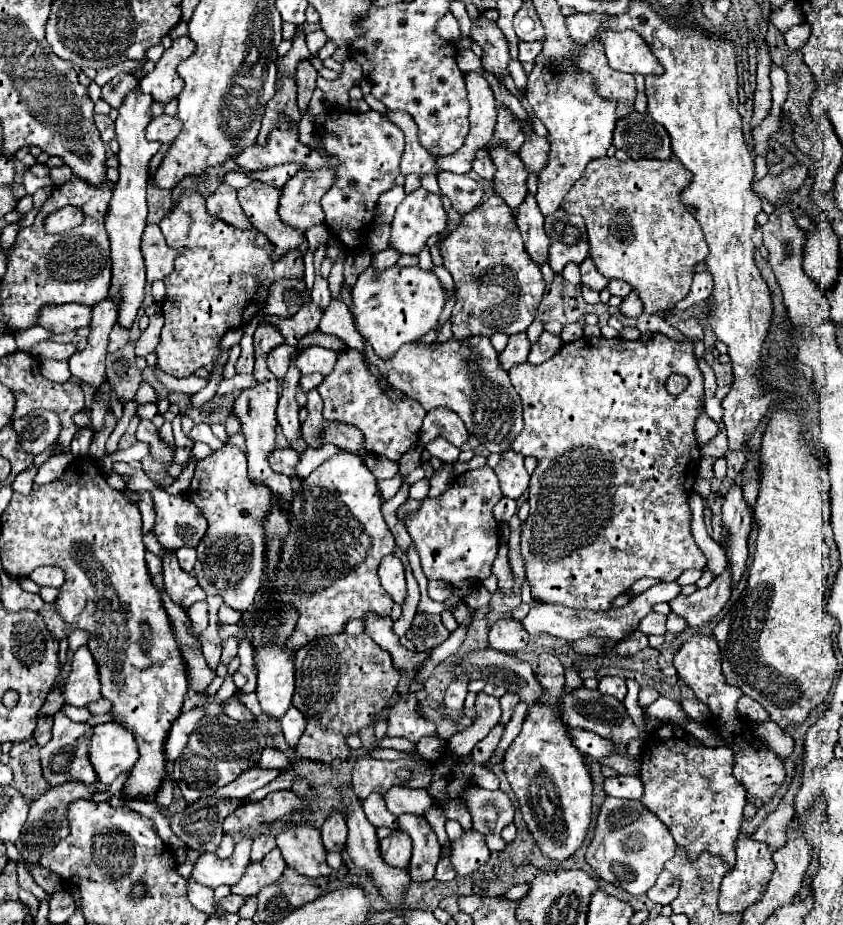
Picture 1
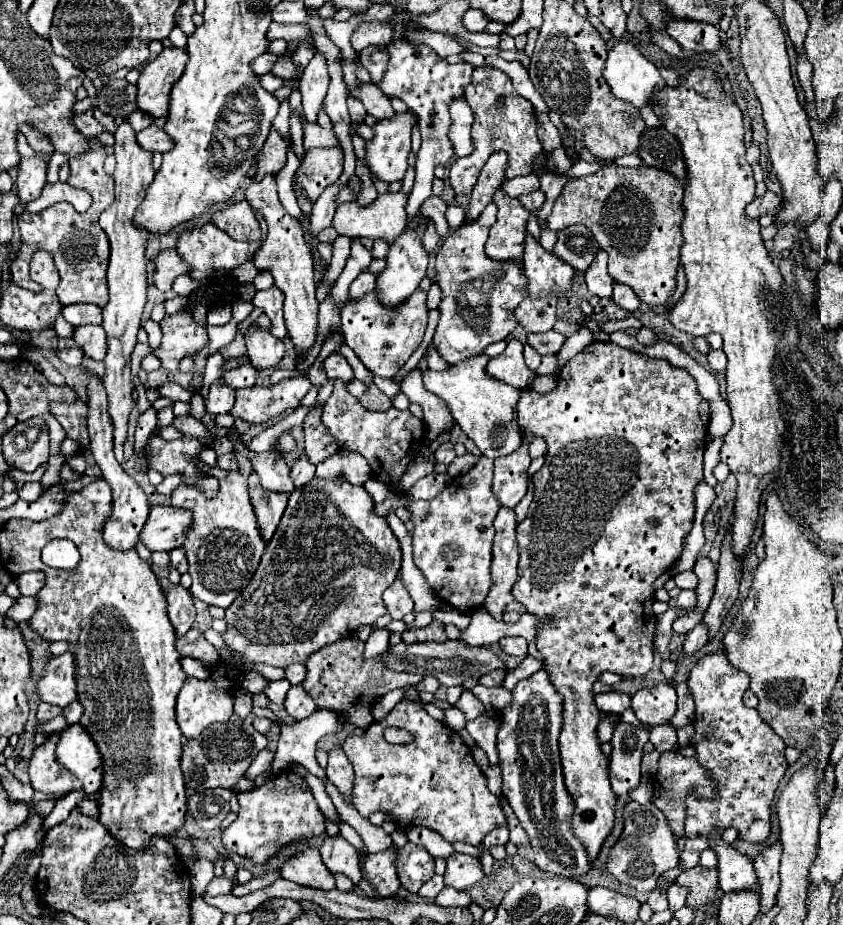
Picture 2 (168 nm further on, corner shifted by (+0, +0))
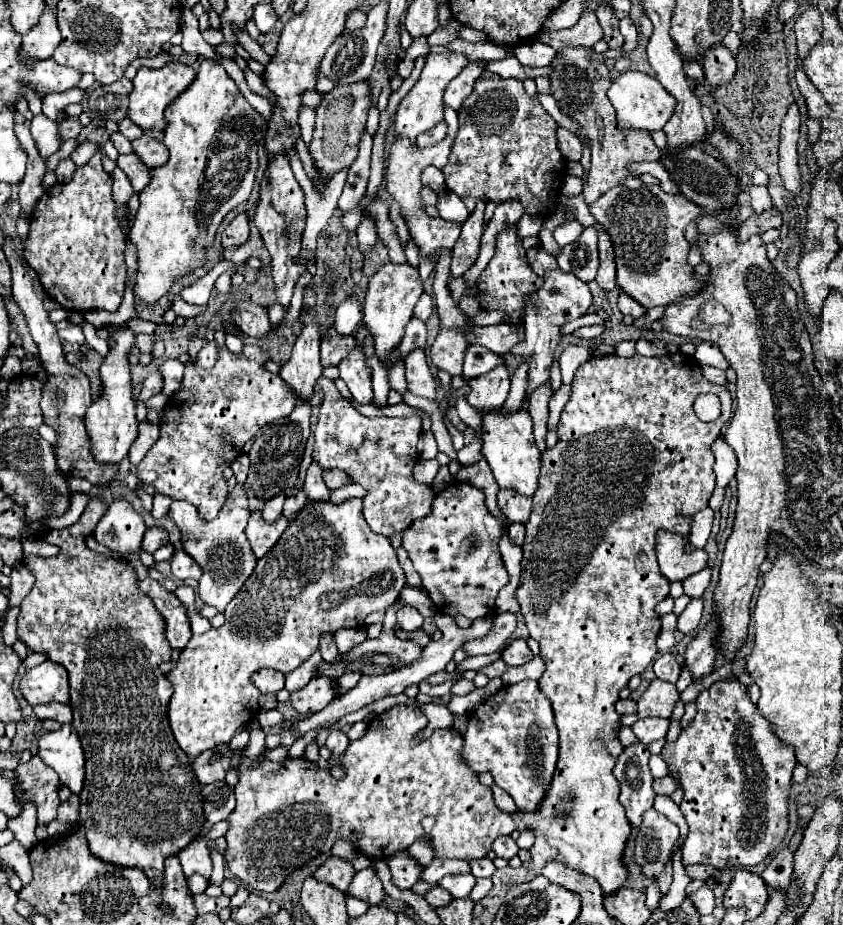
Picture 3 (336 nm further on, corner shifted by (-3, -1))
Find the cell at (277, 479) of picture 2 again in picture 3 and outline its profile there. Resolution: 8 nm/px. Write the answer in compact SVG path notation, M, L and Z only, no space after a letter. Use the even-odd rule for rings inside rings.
M279 495L279 497L273 497L265 503L265 509L263 509L263 517L265 521L277 521L277 517L281 515L281 509L283 509L283 503L285 503L285 497Z

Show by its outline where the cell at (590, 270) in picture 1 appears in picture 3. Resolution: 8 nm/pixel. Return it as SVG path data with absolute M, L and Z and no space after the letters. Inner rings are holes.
M597 225L597 227L599 227L599 273L597 273L595 281L603 291L611 291L617 285L613 243L611 243L609 233L601 225Z

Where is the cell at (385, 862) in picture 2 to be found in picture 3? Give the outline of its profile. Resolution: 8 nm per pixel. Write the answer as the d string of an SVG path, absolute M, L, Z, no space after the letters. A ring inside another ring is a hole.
M367 867L367 869L361 869L355 873L355 877L347 889L347 895L361 899L369 905L379 905L385 897L385 891L383 891L383 883L375 875L375 871L371 867Z

